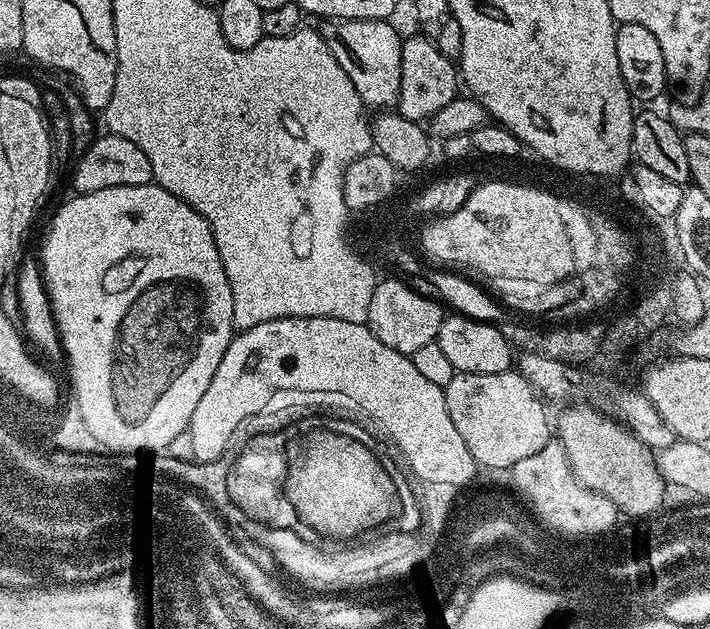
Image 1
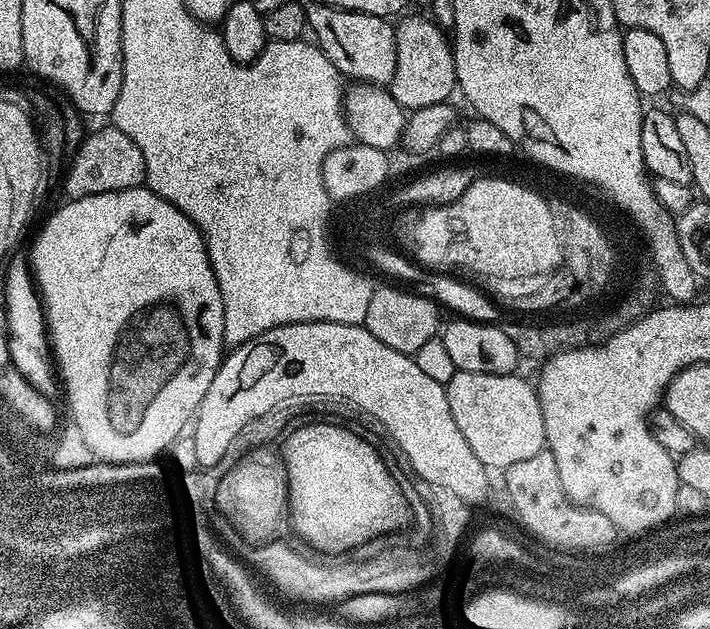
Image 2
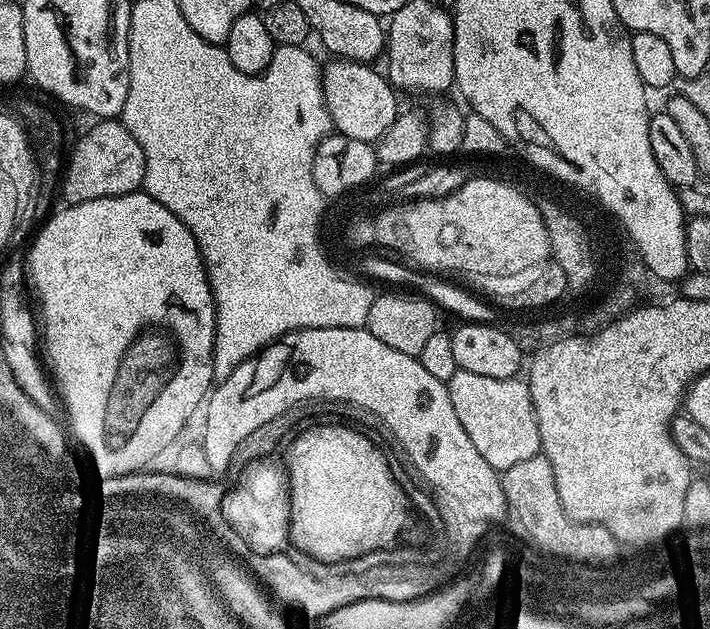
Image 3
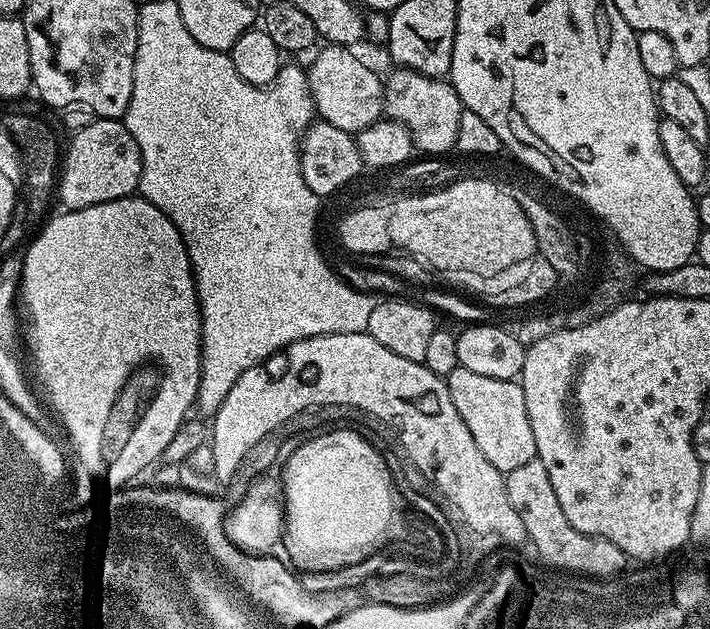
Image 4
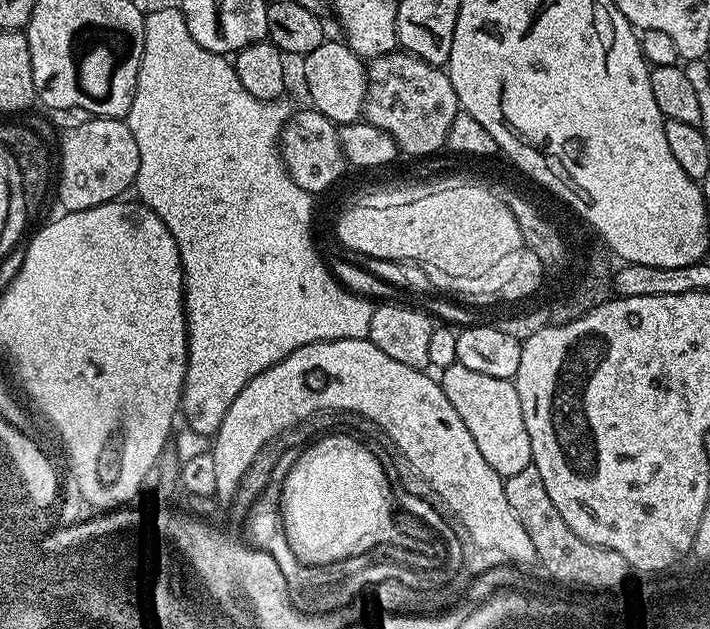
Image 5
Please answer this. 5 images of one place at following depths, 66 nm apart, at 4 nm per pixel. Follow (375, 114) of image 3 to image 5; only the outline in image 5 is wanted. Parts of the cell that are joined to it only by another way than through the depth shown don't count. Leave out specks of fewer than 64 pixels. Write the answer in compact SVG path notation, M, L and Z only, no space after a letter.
M325 39L324 44L318 46L318 50L310 50L310 54L303 57L302 64L304 64L304 80L308 83L308 96L312 99L309 100L311 107L321 112L326 118L330 118L337 126L354 124L361 119L368 89L368 69L365 61L352 48L348 47L343 39Z

